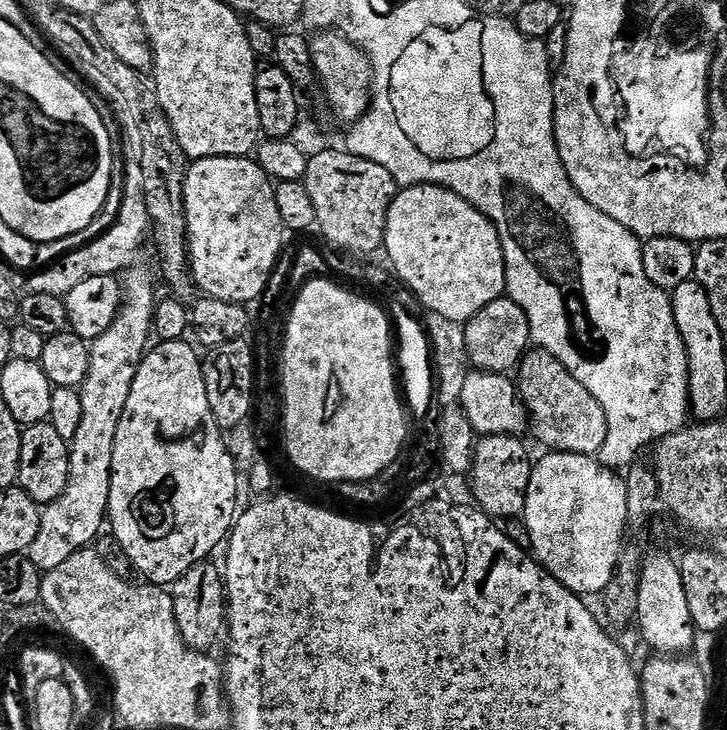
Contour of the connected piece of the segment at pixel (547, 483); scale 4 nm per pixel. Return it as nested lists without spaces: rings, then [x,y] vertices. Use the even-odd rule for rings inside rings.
[[[544,450],[529,461],[524,509],[520,513],[530,538],[546,540],[552,530],[552,576],[581,598],[603,595],[609,586],[622,554],[627,534],[641,529],[629,514],[626,472],[620,466],[599,463],[593,455]]]

